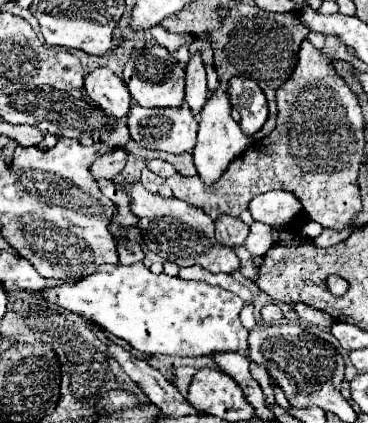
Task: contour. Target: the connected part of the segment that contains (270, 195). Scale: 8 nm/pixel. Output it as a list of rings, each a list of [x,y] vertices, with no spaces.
[[[270,190],[250,200],[250,212],[254,220],[276,228],[290,224],[302,212],[302,206],[292,192]]]

